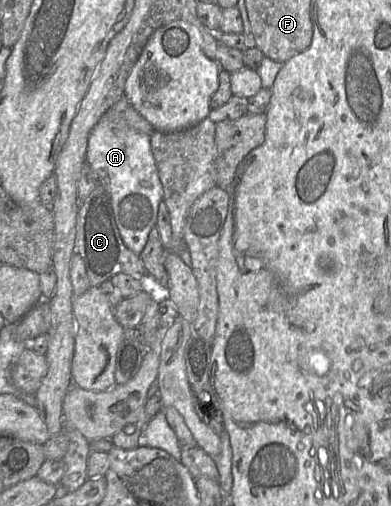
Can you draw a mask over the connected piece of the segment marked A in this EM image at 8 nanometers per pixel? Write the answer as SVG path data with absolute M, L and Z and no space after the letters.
M102 116L90 132L86 151L88 163L97 181L110 193L117 227L124 244L141 255L150 231L157 224L163 186L151 151L150 136L129 127L112 128Z

